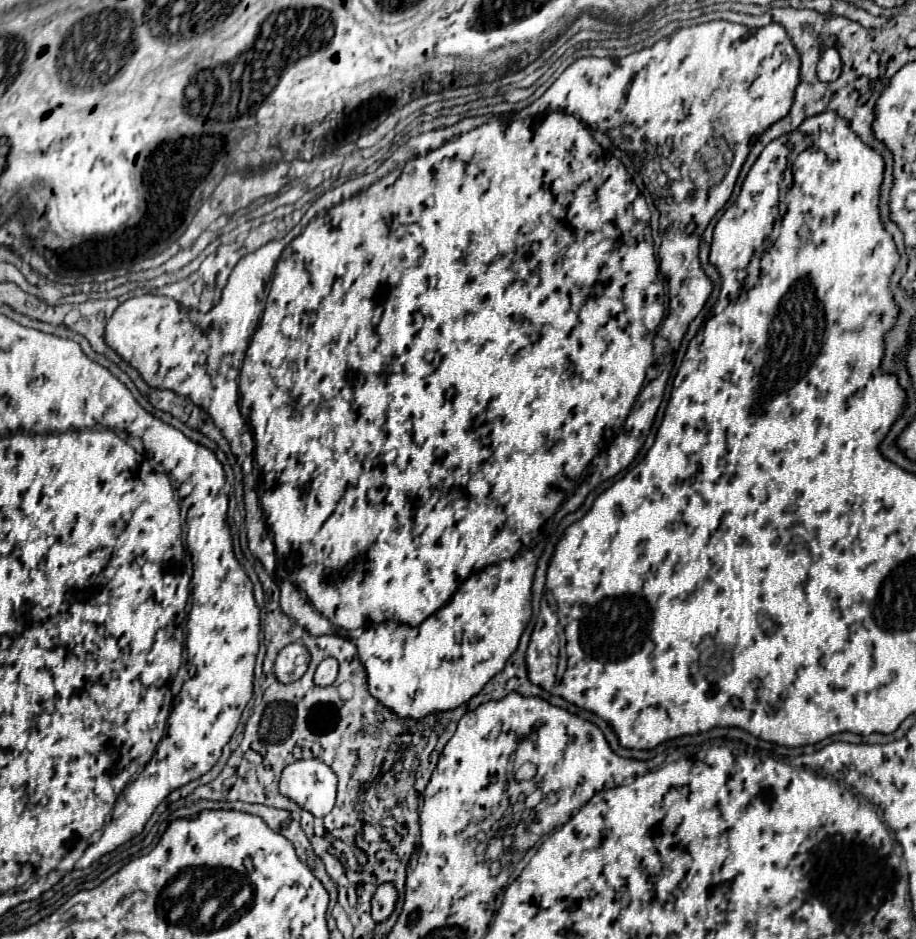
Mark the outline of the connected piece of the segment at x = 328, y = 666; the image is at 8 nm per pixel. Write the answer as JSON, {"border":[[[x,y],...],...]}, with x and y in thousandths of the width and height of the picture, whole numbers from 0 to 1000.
{"border":[[[353,702],[344,715],[344,729],[348,729],[348,732],[361,729],[368,721],[368,712],[370,712],[370,708],[366,702]]]}

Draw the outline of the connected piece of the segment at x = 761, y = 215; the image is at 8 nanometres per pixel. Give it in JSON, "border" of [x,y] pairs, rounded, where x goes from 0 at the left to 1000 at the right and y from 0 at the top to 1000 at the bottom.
{"border":[[[850,146],[842,150],[824,176],[820,178],[816,191],[811,193],[809,206],[802,212],[802,216],[796,218],[791,229],[781,242],[778,248],[778,259],[776,259],[776,280],[785,286],[789,295],[789,306],[787,310],[794,310],[794,314],[805,314],[811,306],[811,297],[816,295],[816,282],[824,272],[824,265],[837,255],[837,250],[844,244],[844,237],[848,233],[848,223],[850,223],[850,193],[855,188],[855,182],[859,178],[859,148],[861,146]]]}

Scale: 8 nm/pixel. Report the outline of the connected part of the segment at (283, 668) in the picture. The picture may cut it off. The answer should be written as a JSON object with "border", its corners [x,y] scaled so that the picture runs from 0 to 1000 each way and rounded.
{"border":[[[318,685],[309,689],[300,704],[300,721],[307,727],[320,727],[331,721],[335,715],[340,698],[335,695],[335,689],[329,685]]]}

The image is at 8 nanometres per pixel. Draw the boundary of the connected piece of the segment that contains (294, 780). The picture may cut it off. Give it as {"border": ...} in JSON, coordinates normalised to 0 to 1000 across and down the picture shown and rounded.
{"border":[[[329,808],[307,823],[305,842],[342,870],[355,870],[366,857],[368,827],[348,808]]]}

